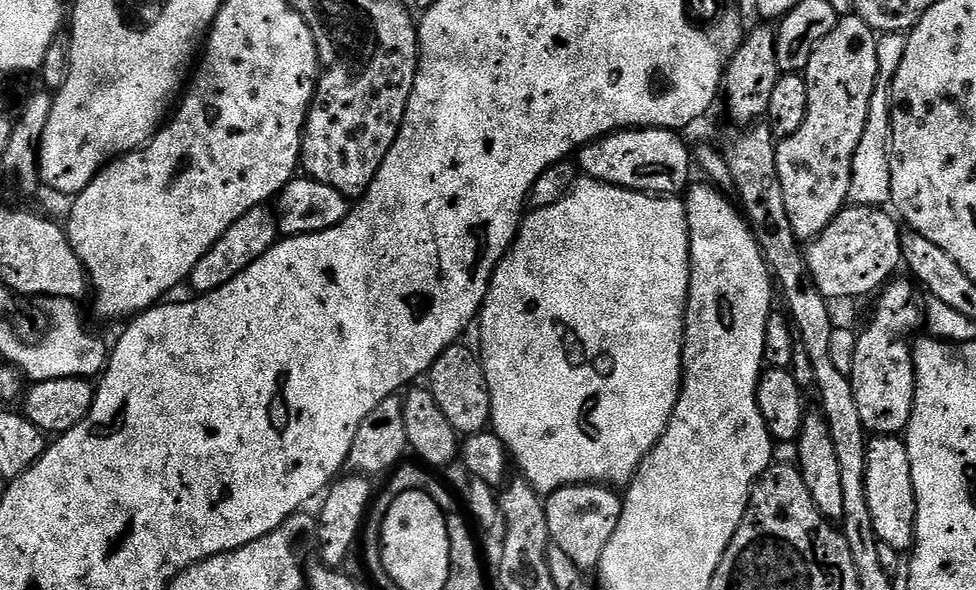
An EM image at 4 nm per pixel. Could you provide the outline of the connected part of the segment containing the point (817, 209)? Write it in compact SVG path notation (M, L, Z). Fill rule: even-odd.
M844 14L837 19L834 30L818 42L808 67L802 73L808 81L810 102L806 110L806 122L802 122L798 134L790 134L776 146L778 174L782 182L782 198L786 198L786 214L790 214L790 226L801 242L811 242L823 234L826 226L849 203L852 185L852 167L858 142L862 142L862 130L866 130L866 114L870 114L870 98L878 82L878 36L863 18Z

